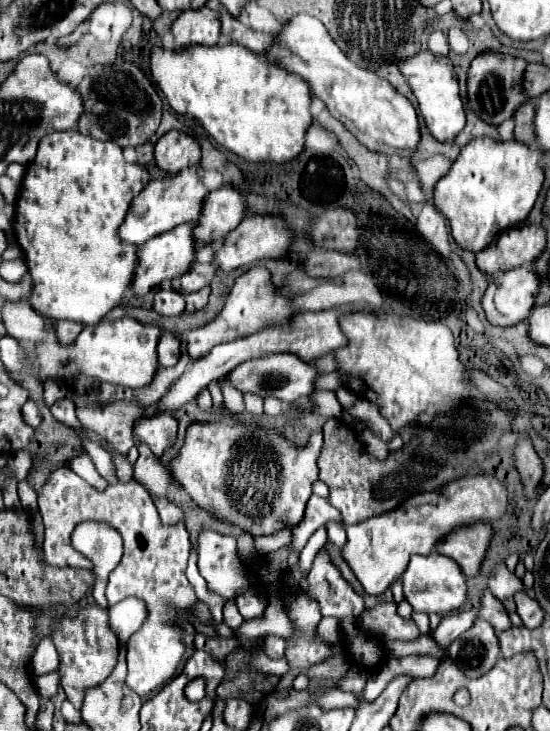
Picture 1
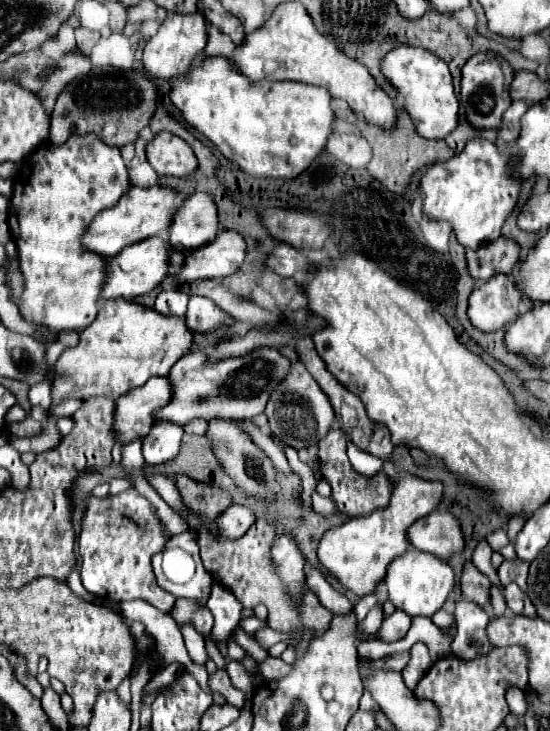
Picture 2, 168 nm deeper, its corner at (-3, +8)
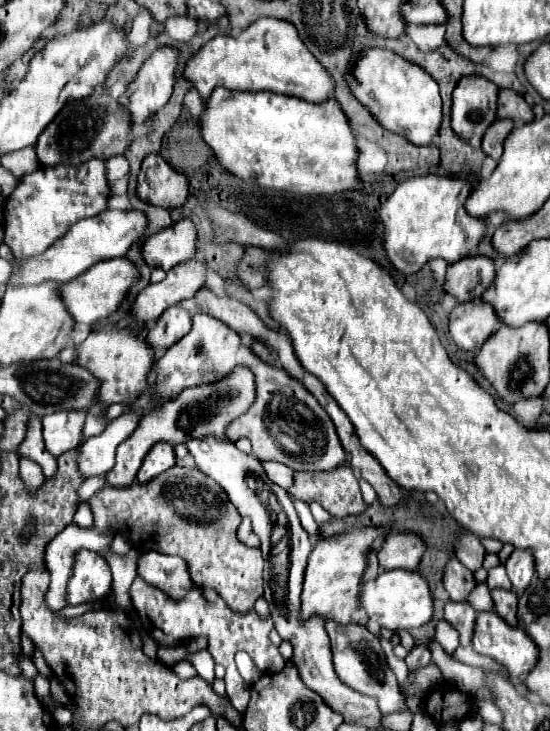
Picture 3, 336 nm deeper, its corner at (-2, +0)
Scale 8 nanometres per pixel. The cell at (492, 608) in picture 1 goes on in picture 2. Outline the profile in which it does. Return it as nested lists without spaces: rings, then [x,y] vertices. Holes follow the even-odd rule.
[[[468,562],[464,566],[464,574],[462,574],[462,592],[464,598],[484,606],[490,606],[490,580],[488,576],[484,576],[472,562]]]

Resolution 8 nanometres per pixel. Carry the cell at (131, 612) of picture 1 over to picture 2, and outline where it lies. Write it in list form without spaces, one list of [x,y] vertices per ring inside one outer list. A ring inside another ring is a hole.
[[[128,600],[128,602],[120,602],[124,614],[132,620],[140,620],[146,626],[146,632],[154,636],[156,644],[158,644],[158,658],[162,664],[170,664],[170,662],[180,662],[184,668],[190,670],[190,674],[194,674],[194,678],[198,680],[200,688],[204,692],[210,692],[208,686],[208,672],[204,666],[198,666],[190,660],[186,646],[182,642],[182,634],[180,634],[180,626],[174,622],[174,618],[166,612],[160,612],[156,606],[152,606],[146,600]]]

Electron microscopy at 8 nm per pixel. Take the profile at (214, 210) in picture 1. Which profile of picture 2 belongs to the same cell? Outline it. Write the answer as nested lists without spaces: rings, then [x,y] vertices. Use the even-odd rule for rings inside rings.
[[[196,192],[186,198],[170,228],[170,244],[178,250],[194,250],[218,234],[218,206],[210,192]]]

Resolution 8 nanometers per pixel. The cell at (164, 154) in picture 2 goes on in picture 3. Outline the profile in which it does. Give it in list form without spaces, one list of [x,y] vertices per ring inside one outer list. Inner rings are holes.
[[[149,154],[137,178],[137,198],[161,208],[179,208],[187,202],[189,182],[159,154]]]

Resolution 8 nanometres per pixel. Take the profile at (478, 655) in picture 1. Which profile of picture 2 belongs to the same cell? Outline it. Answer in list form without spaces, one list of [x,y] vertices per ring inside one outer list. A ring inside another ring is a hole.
[[[458,600],[454,618],[458,624],[458,632],[450,644],[450,652],[454,656],[470,660],[490,652],[492,644],[486,634],[490,618],[482,606],[468,600]]]

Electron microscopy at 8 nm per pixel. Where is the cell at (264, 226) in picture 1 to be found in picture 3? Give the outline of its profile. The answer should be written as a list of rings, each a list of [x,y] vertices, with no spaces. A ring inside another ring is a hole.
[[[191,260],[171,268],[163,282],[149,284],[143,288],[129,312],[139,322],[155,322],[169,306],[179,304],[185,298],[191,298],[197,288],[203,288],[205,280],[205,262]]]

